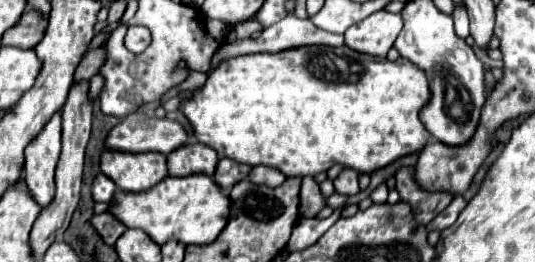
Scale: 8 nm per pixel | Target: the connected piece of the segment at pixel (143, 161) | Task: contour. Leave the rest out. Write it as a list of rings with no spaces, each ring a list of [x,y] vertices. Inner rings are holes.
[[[103,152],[101,170],[123,192],[145,192],[167,178],[167,156],[157,152]]]

